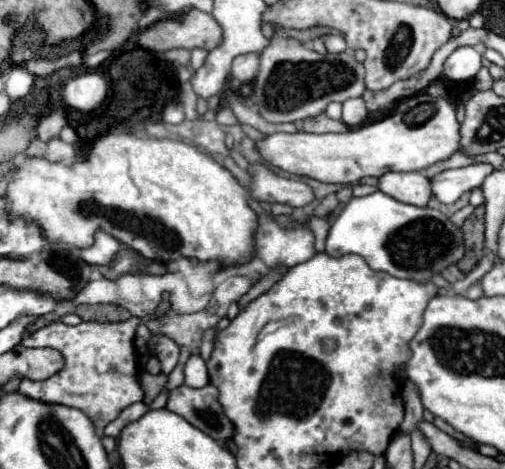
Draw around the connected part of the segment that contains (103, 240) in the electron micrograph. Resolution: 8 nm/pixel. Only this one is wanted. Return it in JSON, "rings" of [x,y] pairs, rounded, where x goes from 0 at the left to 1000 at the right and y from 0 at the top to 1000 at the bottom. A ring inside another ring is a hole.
{"rings":[[[194,493],[186,522],[158,535],[158,552],[174,565],[194,565],[194,569],[218,565],[222,548],[230,548],[234,535],[238,535],[238,518],[226,505]]]}

